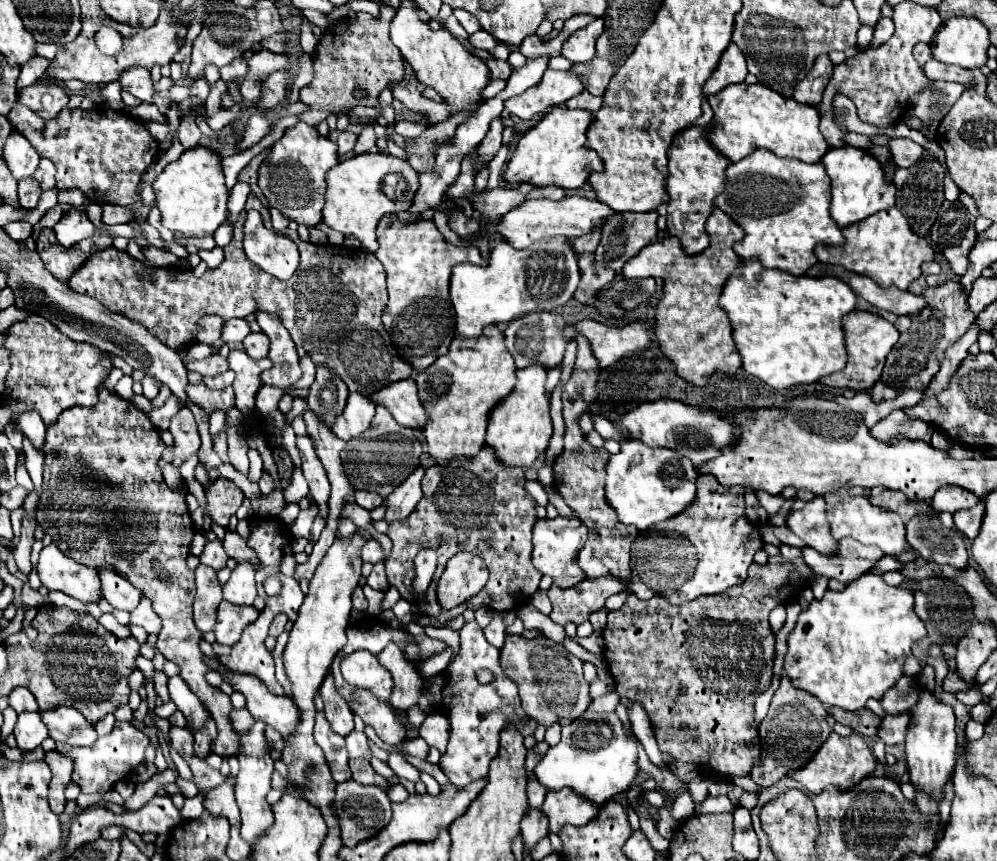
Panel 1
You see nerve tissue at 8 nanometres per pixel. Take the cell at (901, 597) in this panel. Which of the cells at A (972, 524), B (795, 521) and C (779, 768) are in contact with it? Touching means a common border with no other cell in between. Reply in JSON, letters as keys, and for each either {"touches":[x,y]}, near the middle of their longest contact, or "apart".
{"A":"apart","B":"apart","C":{"touches":[806,692]}}

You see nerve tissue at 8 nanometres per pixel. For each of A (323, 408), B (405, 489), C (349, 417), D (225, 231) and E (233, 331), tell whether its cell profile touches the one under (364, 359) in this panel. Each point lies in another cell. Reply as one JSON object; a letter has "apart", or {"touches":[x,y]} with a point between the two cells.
{"A":{"touches":[336,375]},"B":"apart","C":{"touches":[359,392]},"D":{"touches":[232,236]},"E":{"touches":[234,318]}}

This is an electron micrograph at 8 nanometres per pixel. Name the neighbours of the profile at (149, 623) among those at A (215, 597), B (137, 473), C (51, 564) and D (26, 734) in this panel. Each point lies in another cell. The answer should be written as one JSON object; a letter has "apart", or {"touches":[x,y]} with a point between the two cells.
{"A":"apart","B":{"touches":[155,612]},"C":"apart","D":"apart"}

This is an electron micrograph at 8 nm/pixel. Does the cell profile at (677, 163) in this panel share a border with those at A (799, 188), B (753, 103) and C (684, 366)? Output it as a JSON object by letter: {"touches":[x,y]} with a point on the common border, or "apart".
{"A":{"touches":[723,185]},"B":{"touches":[715,147]},"C":{"touches":[705,232]}}

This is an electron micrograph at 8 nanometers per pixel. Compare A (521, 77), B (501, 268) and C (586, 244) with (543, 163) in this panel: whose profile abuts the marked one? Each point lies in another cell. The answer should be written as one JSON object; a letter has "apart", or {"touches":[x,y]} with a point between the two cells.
{"A":"apart","B":"apart","C":"apart"}

